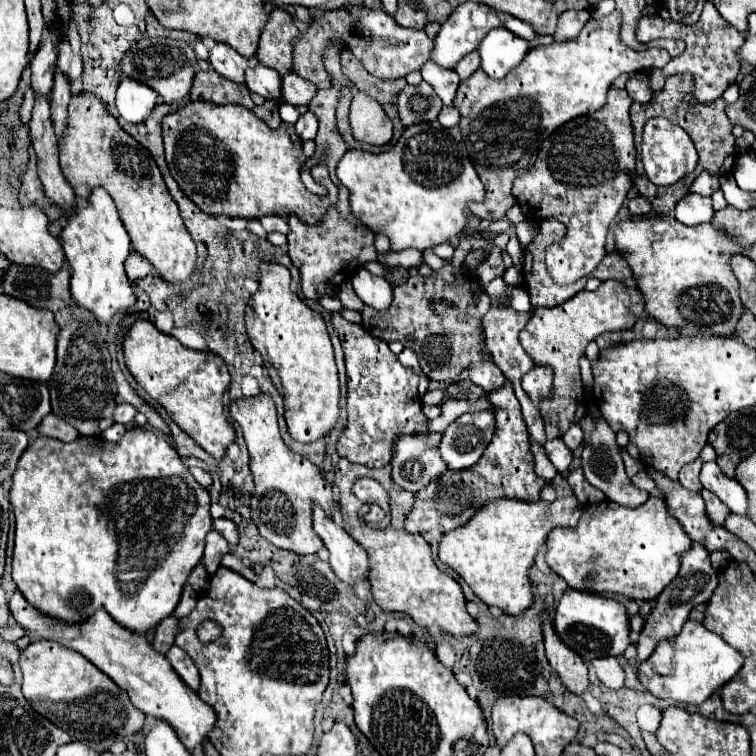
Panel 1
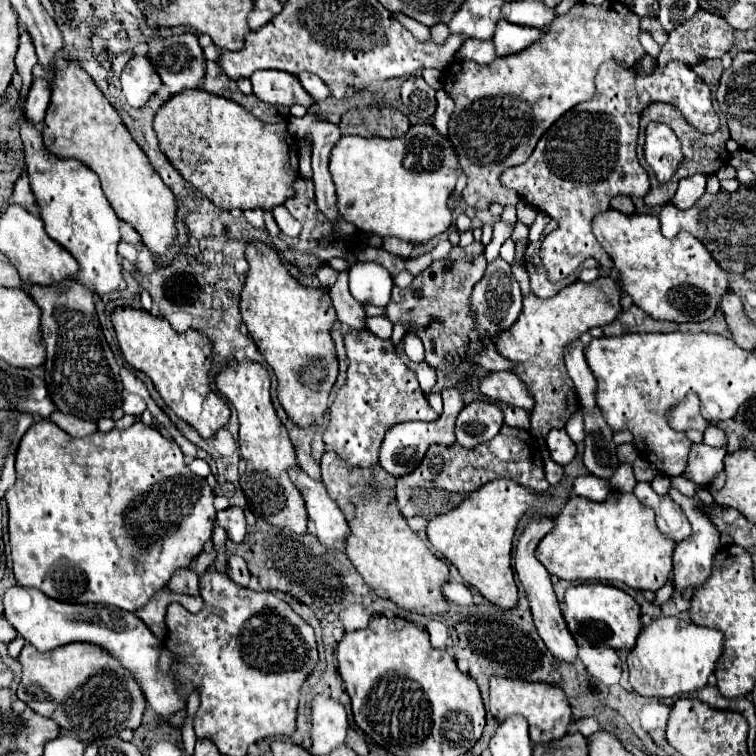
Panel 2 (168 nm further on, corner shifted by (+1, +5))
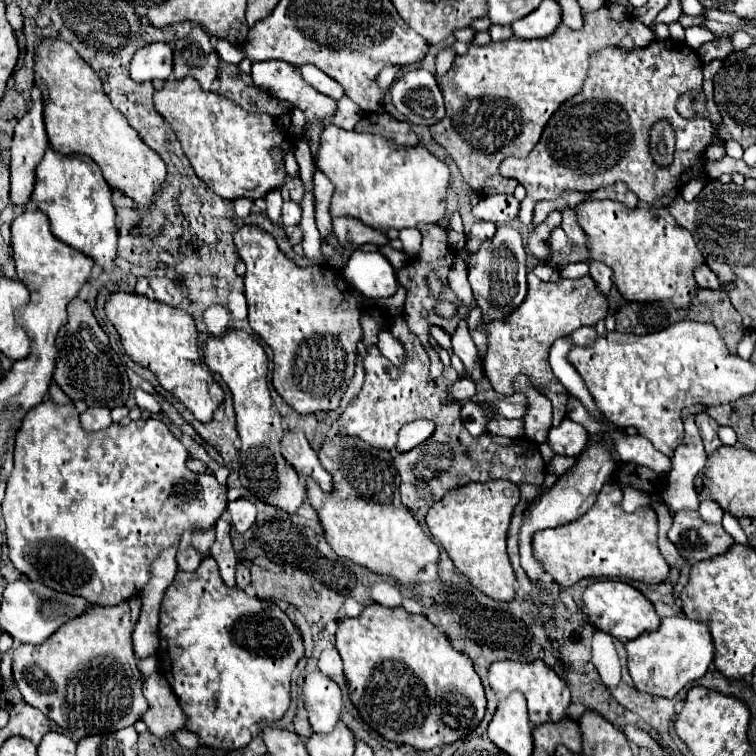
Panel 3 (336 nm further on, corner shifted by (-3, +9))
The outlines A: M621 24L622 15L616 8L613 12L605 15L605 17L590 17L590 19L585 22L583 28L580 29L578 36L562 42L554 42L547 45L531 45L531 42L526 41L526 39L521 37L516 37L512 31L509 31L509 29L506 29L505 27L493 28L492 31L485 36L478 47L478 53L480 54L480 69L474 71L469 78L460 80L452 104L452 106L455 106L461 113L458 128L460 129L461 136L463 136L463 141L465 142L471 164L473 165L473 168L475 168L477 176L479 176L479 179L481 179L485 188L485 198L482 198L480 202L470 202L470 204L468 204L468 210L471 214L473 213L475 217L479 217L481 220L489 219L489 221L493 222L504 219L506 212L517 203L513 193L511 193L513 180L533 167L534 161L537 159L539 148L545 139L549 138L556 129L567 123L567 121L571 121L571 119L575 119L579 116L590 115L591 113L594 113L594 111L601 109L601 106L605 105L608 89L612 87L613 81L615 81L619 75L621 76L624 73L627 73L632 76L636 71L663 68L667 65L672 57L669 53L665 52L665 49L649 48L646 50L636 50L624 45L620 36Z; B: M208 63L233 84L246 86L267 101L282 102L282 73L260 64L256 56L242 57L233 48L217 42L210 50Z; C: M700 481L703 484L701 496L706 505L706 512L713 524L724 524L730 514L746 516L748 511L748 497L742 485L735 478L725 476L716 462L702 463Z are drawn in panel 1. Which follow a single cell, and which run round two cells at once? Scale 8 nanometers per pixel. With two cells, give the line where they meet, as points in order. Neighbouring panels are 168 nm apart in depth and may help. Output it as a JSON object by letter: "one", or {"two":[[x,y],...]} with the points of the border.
{"A":{"two":[[531,45],[520,61],[501,78],[495,79],[480,69]]},"B":{"two":[[259,64],[252,66],[245,73],[246,85]]},"C":{"two":[[704,488],[710,490],[732,513]]}}

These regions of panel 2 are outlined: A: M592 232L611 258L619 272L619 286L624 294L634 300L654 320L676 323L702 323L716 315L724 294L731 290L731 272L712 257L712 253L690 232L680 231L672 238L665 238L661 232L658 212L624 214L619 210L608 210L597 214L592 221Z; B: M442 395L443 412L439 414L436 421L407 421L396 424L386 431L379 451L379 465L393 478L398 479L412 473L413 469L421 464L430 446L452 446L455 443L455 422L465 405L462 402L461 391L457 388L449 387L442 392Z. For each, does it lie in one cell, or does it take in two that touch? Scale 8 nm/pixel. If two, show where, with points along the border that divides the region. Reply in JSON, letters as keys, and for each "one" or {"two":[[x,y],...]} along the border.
{"A":"one","B":"one"}

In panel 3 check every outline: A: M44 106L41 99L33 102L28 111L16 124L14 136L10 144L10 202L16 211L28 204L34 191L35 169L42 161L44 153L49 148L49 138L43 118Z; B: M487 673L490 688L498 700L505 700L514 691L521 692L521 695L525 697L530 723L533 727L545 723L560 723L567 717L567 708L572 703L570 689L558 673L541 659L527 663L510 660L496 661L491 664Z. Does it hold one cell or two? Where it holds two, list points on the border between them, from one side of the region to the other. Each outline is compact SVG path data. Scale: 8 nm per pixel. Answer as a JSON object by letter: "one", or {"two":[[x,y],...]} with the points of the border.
{"A":"one","B":"one"}

